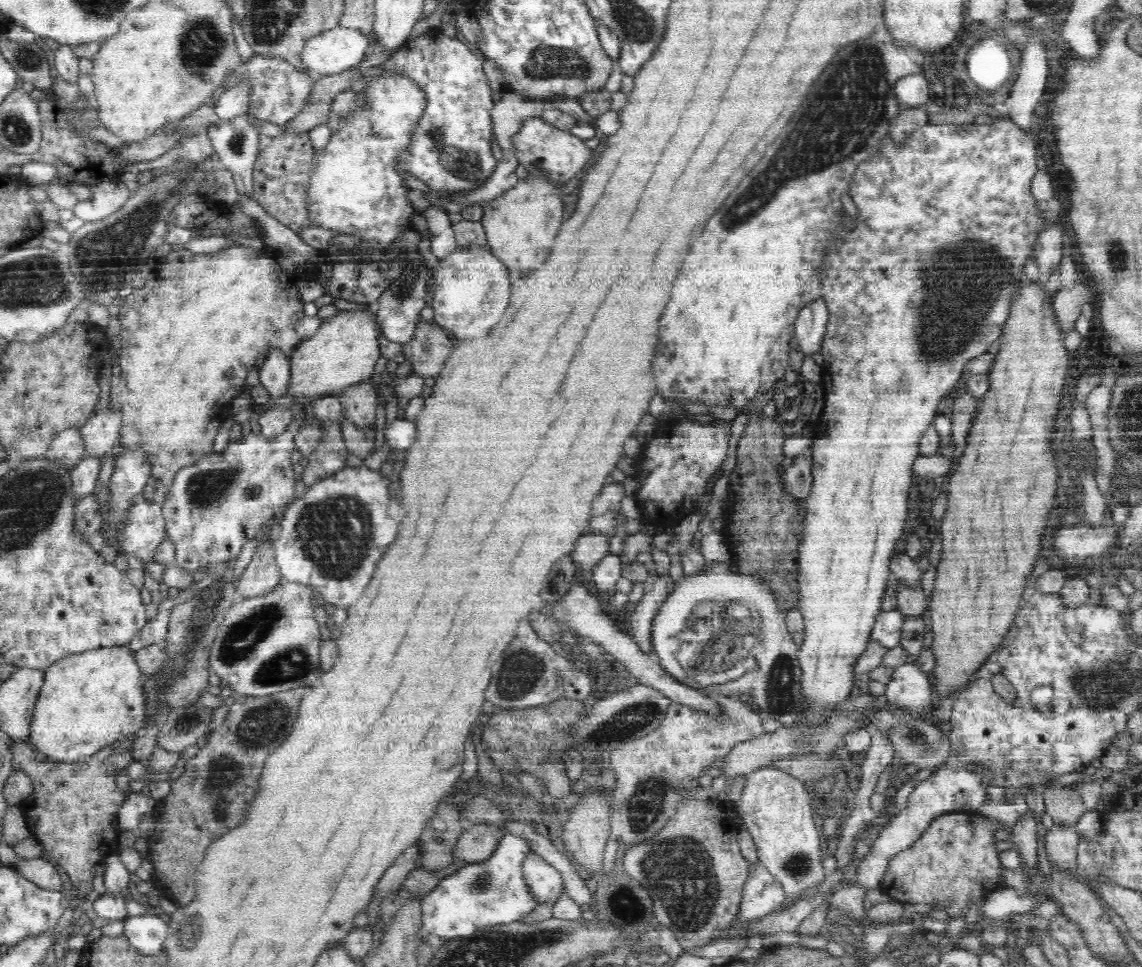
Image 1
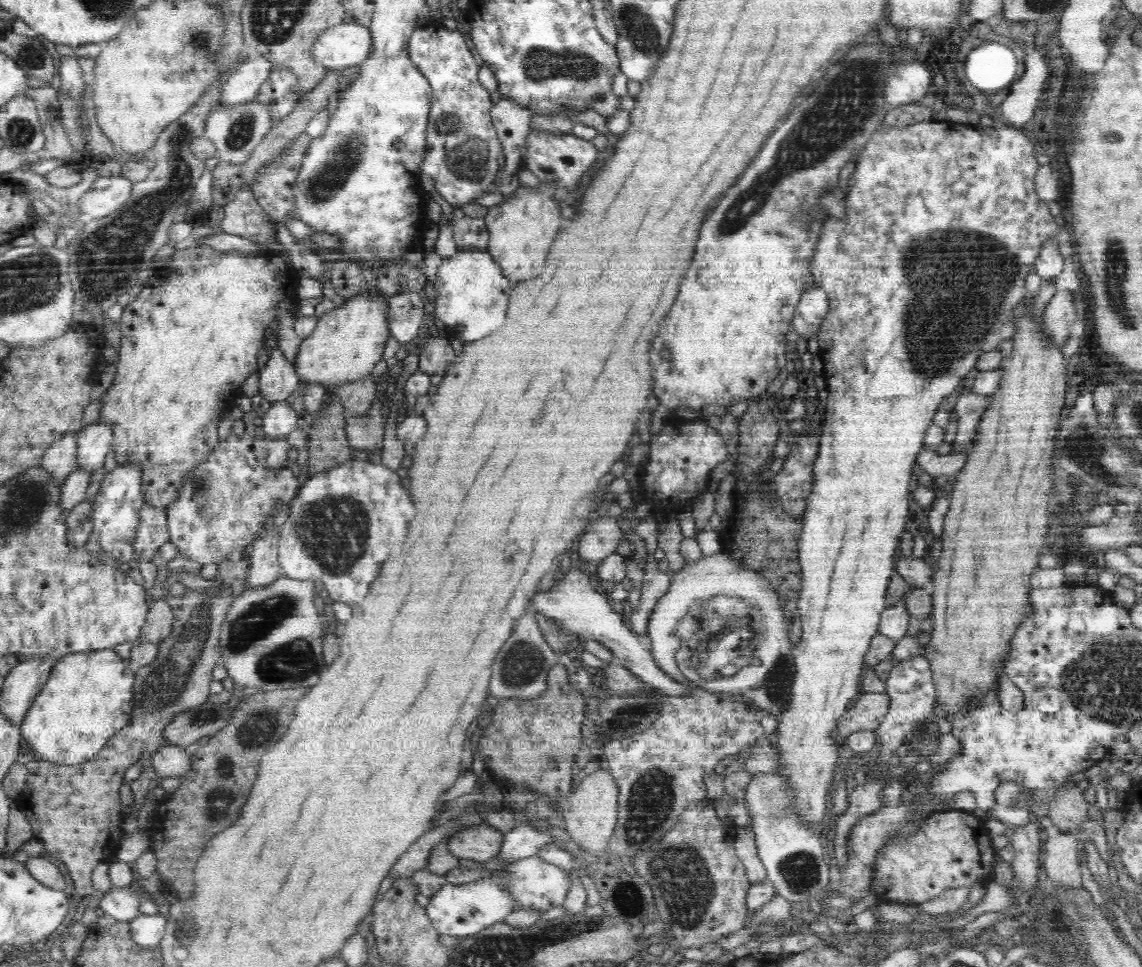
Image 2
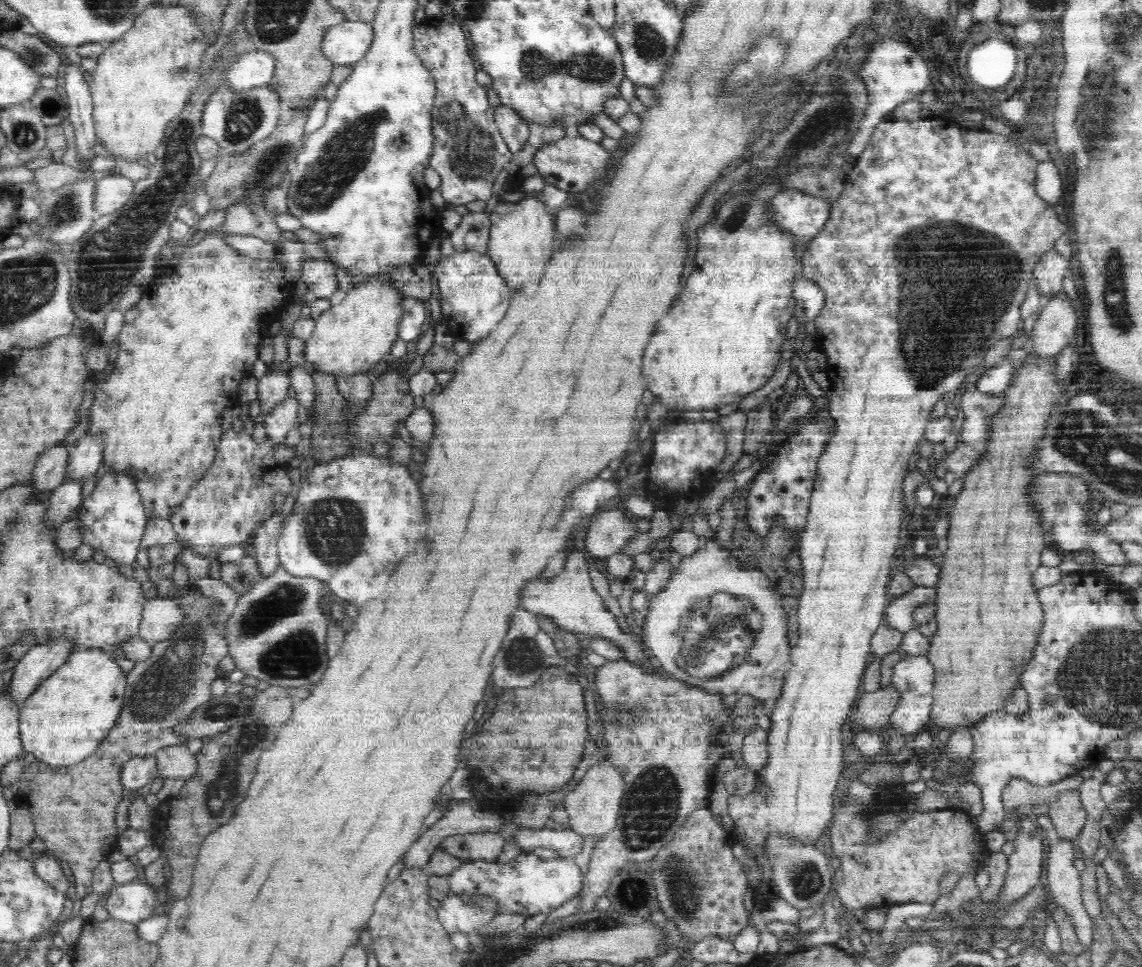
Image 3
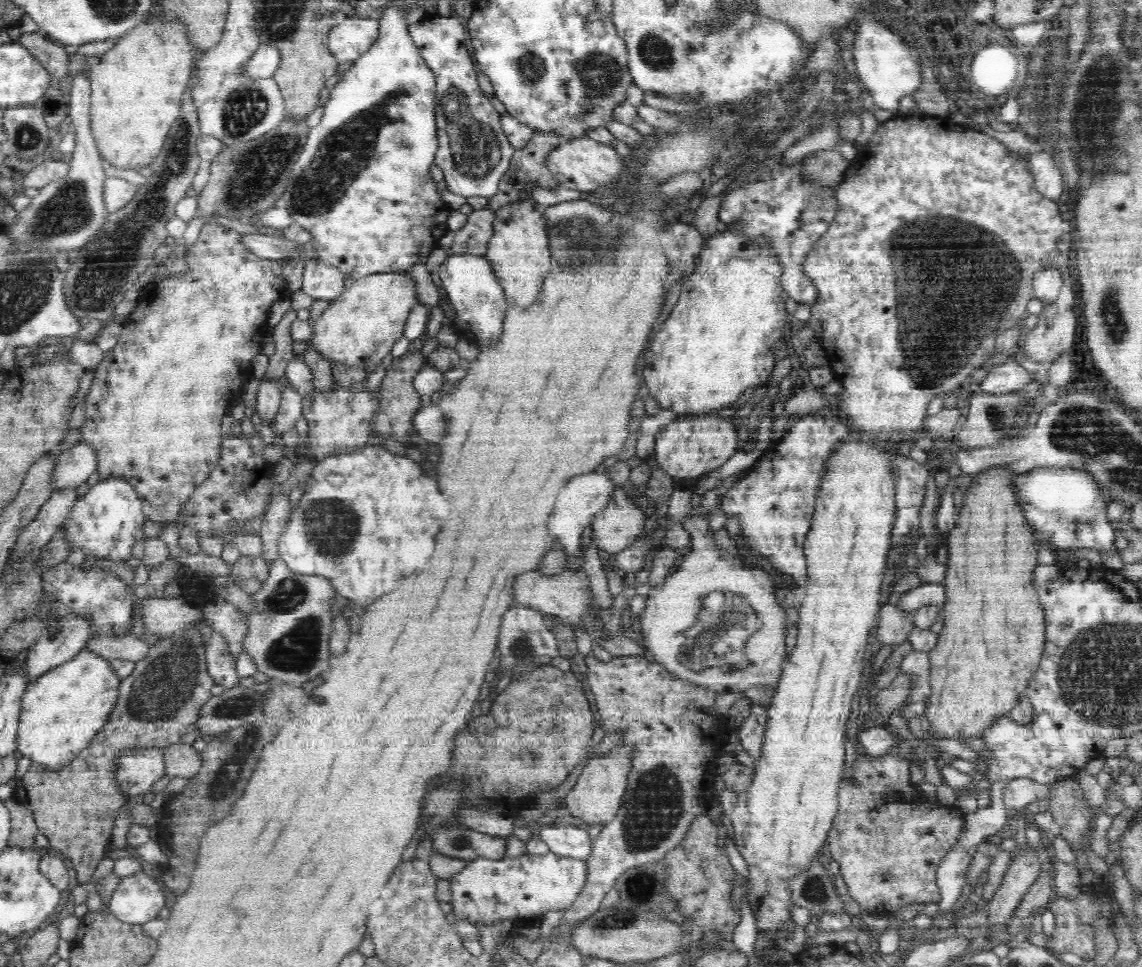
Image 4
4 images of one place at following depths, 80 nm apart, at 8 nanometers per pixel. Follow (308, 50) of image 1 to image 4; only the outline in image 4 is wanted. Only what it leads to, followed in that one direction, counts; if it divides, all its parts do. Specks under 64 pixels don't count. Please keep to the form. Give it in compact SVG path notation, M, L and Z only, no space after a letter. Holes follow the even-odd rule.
M342 17L328 36L328 49L343 67L348 66L375 44L379 24L376 17Z

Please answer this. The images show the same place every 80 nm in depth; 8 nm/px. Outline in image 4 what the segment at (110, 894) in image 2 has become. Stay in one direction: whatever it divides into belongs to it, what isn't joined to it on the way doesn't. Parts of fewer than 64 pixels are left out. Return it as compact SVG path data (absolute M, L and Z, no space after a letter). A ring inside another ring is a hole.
M143 868L122 878L108 902L110 911L126 924L144 924L158 917L158 912L168 906L166 886L146 873Z

